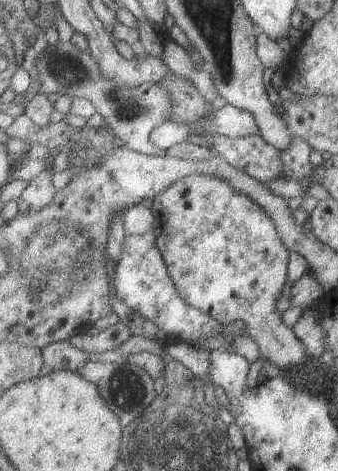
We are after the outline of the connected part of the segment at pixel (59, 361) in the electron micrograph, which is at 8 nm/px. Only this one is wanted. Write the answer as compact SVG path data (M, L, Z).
M63 340L52 343L44 348L44 356L46 364L54 371L76 371L79 372L79 367L85 363L89 363L92 357L86 350L77 349L70 340Z

